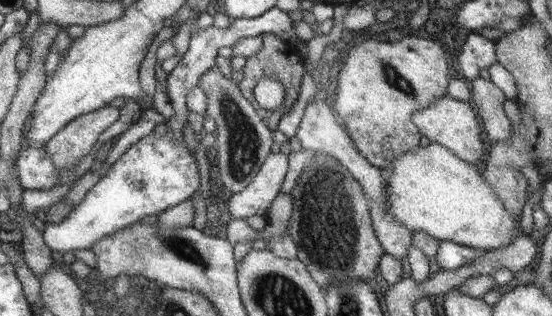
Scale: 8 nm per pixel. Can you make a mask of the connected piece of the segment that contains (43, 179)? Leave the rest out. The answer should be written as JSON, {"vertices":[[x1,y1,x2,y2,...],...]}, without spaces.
{"vertices":[[32,146,16,159,19,184,24,189,48,190,56,186,58,169,43,147]]}

